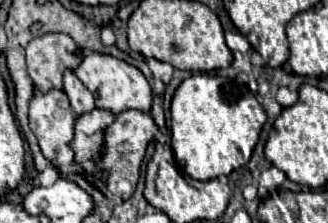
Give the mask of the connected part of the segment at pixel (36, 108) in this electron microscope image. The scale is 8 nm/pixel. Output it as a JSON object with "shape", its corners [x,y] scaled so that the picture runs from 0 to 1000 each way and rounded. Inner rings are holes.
{"shape":[[[155,404],[143,422],[107,422],[95,439],[88,466],[88,565],[101,583],[101,601],[119,628],[119,664],[131,682],[131,700],[168,744],[168,753],[192,753],[192,744],[216,744],[229,717],[229,682],[216,673],[216,619],[229,592],[229,511],[210,475],[210,439],[198,430],[192,404]]]}

